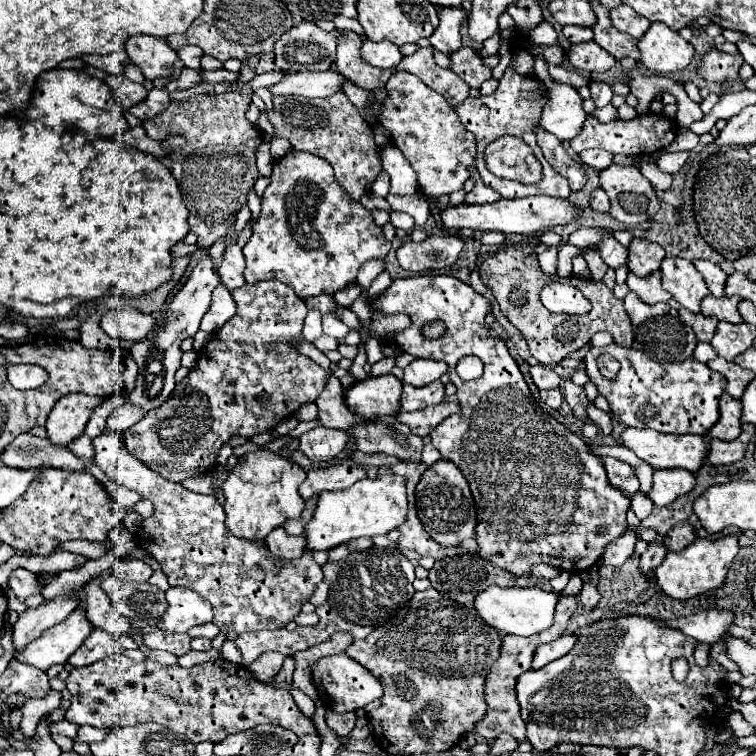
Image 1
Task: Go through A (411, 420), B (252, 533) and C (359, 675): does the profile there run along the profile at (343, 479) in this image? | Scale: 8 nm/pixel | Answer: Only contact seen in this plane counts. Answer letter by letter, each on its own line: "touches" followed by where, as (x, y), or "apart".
A: apart
B: touches (300, 486)
C: apart

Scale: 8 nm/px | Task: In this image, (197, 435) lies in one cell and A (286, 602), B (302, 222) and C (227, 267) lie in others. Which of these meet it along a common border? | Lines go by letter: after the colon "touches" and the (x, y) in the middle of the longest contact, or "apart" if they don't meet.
A: touches (144, 463)
B: touches (278, 281)
C: touches (238, 287)

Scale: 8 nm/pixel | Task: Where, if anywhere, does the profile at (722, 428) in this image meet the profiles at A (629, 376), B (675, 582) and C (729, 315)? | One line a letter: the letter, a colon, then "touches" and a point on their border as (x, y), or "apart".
A: touches (719, 413)
B: apart
C: apart

